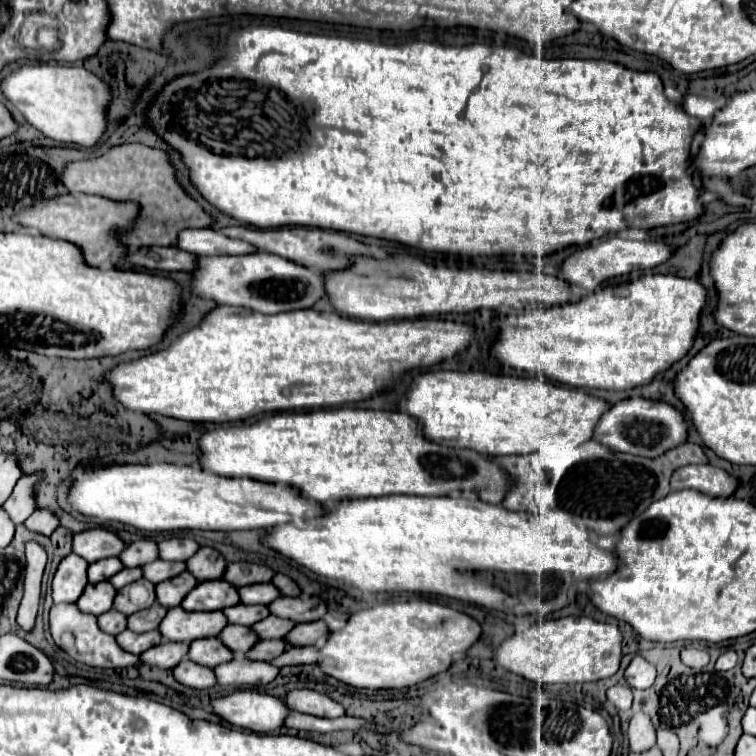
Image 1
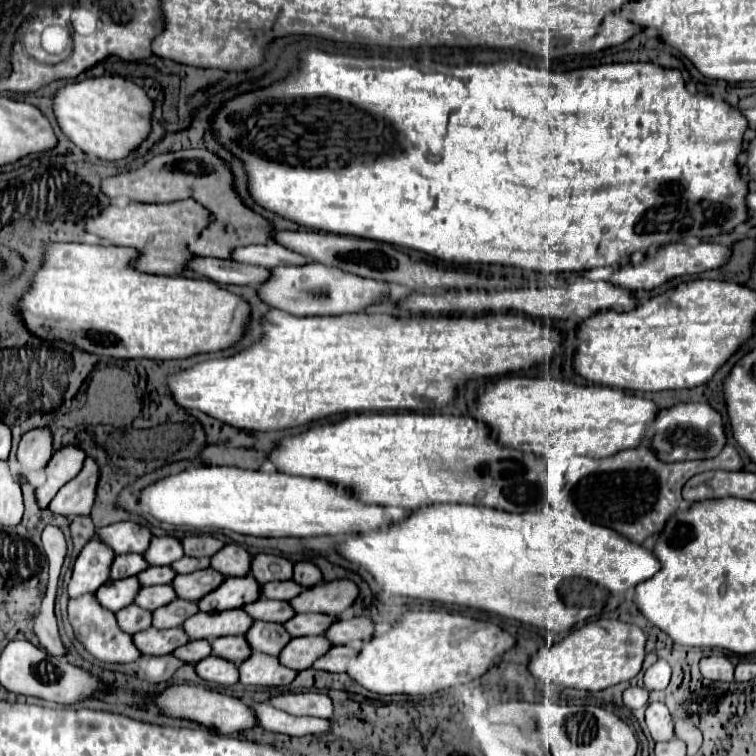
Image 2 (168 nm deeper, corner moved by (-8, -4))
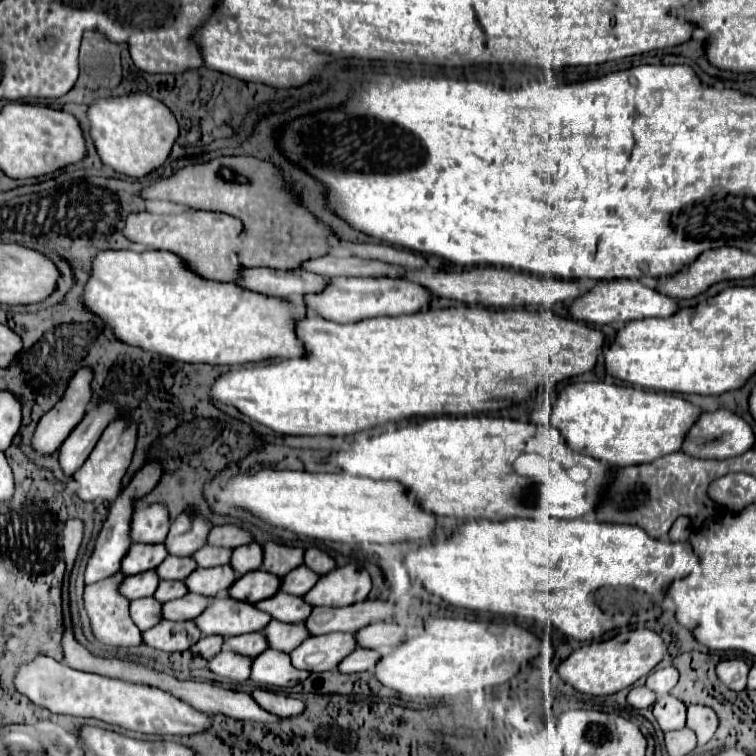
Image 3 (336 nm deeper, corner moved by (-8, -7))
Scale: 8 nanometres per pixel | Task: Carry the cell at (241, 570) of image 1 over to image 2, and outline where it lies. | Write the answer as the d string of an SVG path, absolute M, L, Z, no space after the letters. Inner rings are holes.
M258 553L252 561L252 577L262 585L270 581L284 581L292 579L292 561L278 557L278 555L268 555L268 553Z

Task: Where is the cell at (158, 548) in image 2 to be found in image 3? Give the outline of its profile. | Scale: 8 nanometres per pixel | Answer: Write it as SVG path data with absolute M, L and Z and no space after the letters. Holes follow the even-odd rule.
M182 514L170 524L164 546L170 556L192 556L198 548L204 546L208 532L210 524L204 518Z

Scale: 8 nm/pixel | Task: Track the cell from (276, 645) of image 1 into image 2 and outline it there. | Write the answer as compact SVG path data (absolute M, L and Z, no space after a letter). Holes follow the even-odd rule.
M294 637L278 655L280 663L294 671L304 671L310 669L322 655L328 653L332 643L324 637Z

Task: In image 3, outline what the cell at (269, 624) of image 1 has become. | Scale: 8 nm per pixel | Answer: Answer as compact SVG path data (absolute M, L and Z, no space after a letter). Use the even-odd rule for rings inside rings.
M364 600L346 608L314 608L306 618L304 626L310 636L330 632L350 632L368 626L370 622L392 620L394 604L382 600Z

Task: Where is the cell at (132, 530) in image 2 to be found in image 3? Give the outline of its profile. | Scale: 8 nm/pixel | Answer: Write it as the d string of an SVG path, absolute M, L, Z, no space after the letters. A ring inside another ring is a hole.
M162 504L136 508L130 522L130 540L132 544L162 544L168 534L168 526L168 512Z

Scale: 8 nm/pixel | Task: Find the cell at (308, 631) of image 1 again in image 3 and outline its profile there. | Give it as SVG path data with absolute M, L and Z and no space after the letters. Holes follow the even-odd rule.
M374 622L356 632L356 642L360 648L372 650L390 650L400 644L404 638L404 628L394 622Z

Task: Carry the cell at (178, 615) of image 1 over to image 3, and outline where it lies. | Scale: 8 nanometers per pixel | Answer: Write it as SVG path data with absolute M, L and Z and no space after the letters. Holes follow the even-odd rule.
M226 594L214 596L208 608L194 618L194 624L200 628L202 636L218 634L222 638L260 632L268 622L270 614L260 612L248 602L236 602Z

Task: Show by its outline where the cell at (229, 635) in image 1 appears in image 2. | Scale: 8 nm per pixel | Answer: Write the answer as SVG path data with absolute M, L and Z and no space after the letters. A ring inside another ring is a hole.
M256 621L250 631L246 633L246 639L252 647L252 651L262 651L268 655L278 655L288 641L292 639L290 633L284 629L280 623L266 623L266 621Z

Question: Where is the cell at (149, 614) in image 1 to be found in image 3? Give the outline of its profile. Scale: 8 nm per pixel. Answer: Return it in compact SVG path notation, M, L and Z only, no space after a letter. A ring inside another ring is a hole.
M186 594L182 598L176 598L174 602L166 602L162 606L162 618L180 622L180 620L194 620L198 614L202 614L208 606L208 598L200 594Z

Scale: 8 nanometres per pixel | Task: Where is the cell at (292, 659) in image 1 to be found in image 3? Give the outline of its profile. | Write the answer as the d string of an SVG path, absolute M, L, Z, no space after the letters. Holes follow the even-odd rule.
M356 648L352 654L348 654L338 670L344 672L344 674L350 674L350 672L364 672L364 670L372 670L374 668L374 662L380 660L380 654L376 650L366 650L366 648Z

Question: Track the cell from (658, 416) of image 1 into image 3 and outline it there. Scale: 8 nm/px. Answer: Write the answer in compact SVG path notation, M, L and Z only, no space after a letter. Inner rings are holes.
M716 410L716 412L702 412L696 422L690 426L682 450L688 456L694 458L706 458L706 460L724 460L724 458L732 458L742 454L744 450L750 450L754 444L754 432L752 428L738 418L736 414L732 414L730 410Z

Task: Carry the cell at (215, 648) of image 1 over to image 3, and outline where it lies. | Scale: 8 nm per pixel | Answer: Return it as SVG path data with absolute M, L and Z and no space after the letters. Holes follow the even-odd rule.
M252 632L252 634L226 638L224 640L224 648L234 650L236 654L242 654L242 656L256 658L258 654L262 654L268 648L268 644L266 644L266 638L264 638L262 632Z

